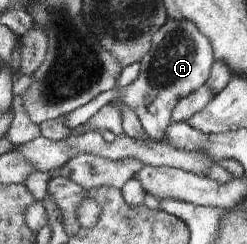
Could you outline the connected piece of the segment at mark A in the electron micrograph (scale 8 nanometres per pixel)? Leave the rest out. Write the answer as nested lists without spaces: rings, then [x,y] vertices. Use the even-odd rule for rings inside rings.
[[[170,19],[156,32],[150,51],[139,61],[141,72],[138,78],[127,86],[117,87],[100,93],[88,104],[71,111],[63,123],[69,128],[77,128],[96,115],[100,109],[110,106],[119,99],[137,113],[143,130],[154,141],[162,141],[166,130],[174,124],[174,108],[183,97],[193,94],[210,77],[214,52],[210,40],[198,31],[187,19]]]

